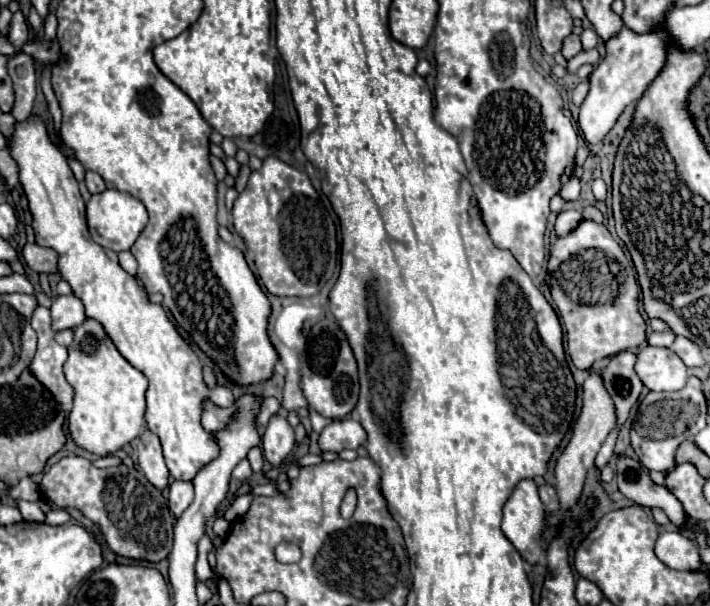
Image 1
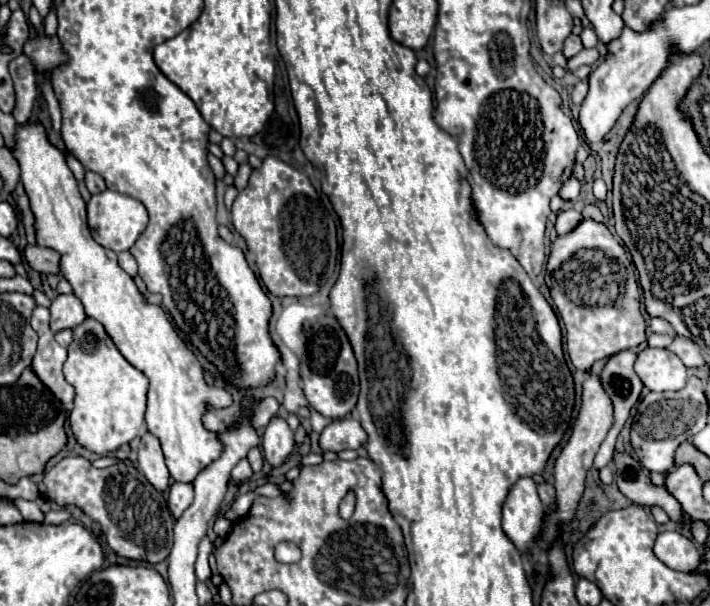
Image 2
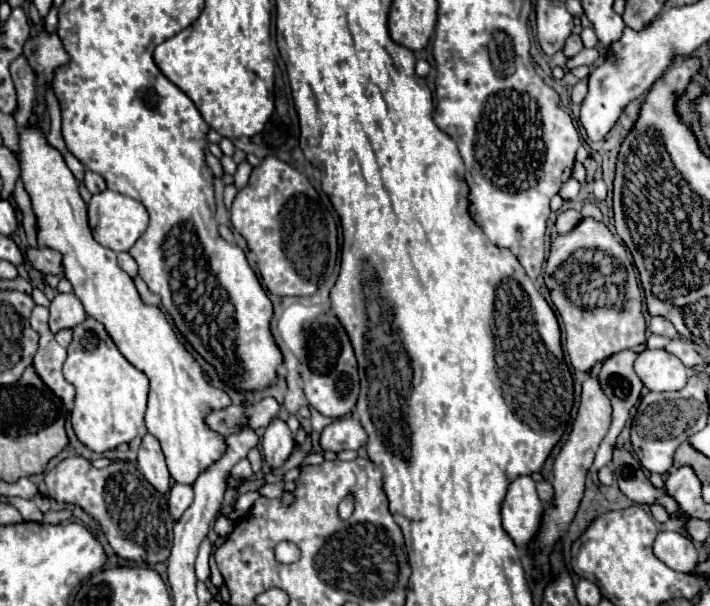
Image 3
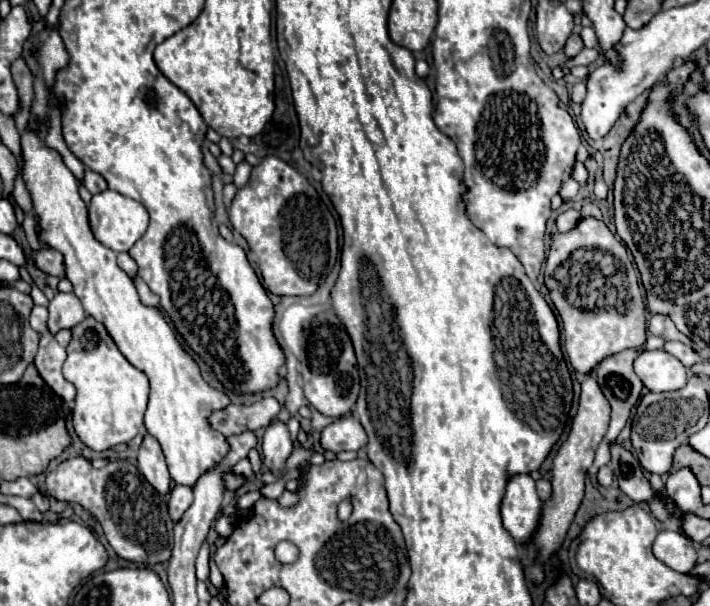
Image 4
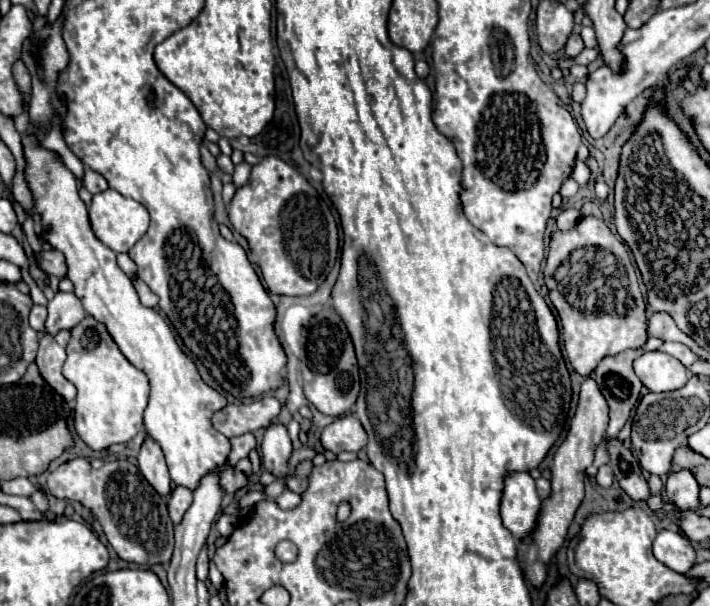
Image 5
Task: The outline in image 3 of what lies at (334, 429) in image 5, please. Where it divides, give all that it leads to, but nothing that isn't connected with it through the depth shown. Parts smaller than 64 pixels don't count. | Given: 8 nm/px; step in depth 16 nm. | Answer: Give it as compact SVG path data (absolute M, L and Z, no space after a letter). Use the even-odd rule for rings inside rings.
M352 416L334 420L322 430L322 436L320 436L320 446L336 454L342 450L358 450L364 444L366 444L366 432L362 424Z

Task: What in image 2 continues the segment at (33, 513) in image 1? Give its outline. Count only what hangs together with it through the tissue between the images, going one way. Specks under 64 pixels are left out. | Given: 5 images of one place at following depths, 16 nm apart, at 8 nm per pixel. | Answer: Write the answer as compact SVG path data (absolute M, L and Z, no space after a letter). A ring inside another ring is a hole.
M16 498L16 500L14 500L14 506L20 510L22 518L28 520L28 522L42 522L42 520L44 520L44 514L40 512L40 508L38 508L34 502L30 502L30 500Z

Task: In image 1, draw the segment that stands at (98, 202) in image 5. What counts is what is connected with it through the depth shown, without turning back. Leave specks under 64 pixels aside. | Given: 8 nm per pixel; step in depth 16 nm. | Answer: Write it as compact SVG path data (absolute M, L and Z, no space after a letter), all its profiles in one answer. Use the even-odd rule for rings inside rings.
M104 190L100 194L94 194L86 204L86 218L88 218L88 228L94 242L114 252L130 250L136 238L142 234L142 230L148 224L148 212L144 204L136 200L134 196L118 192L118 190Z

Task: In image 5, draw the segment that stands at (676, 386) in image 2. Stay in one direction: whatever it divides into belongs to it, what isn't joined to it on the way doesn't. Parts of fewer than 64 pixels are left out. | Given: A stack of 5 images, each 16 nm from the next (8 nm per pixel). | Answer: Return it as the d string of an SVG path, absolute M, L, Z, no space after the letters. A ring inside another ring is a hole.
M646 352L634 360L634 372L650 392L678 390L688 382L688 370L664 352Z

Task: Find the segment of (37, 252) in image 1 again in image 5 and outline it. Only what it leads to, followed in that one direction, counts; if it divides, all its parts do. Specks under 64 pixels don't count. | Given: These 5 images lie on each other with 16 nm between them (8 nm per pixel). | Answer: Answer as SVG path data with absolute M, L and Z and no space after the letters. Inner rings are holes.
M50 250L50 252L42 252L38 256L38 264L40 268L48 274L48 276L58 276L64 278L66 276L66 258L62 252L58 250Z

